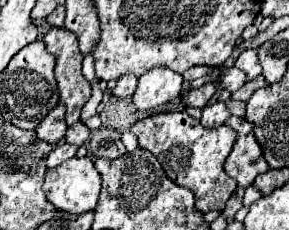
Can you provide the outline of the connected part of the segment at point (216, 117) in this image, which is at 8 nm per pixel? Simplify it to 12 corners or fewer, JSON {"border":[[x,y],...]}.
{"border":[[224,102],[202,110],[200,122],[206,128],[218,128],[230,118]]}

